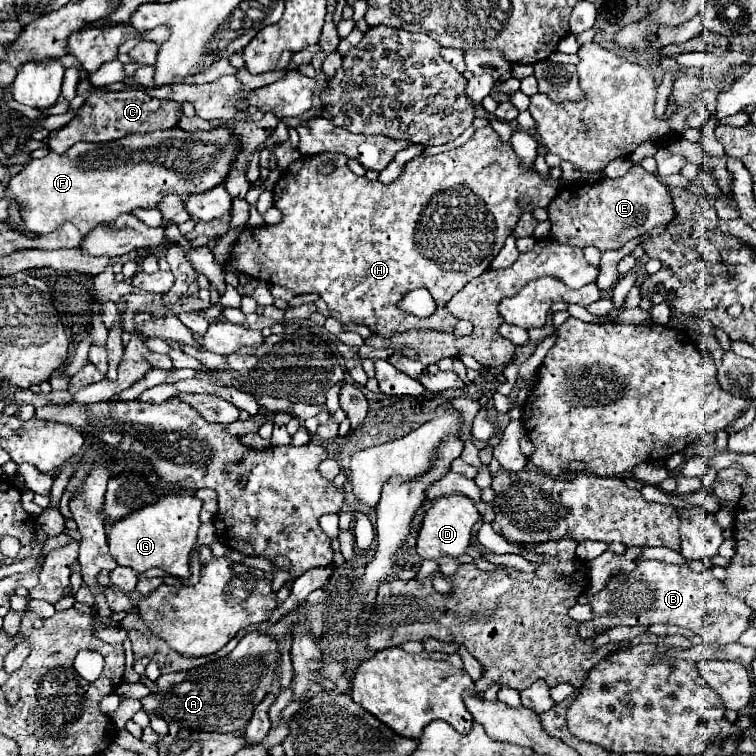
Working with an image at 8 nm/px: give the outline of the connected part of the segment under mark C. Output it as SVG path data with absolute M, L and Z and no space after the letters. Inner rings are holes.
M93 92L77 110L75 118L49 134L49 148L53 152L67 152L77 142L111 142L129 134L149 134L177 124L179 104L171 100L157 100L145 92Z

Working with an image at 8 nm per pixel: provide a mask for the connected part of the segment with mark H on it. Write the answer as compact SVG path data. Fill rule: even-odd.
M485 126L485 128L479 128L475 130L475 134L459 148L453 148L449 152L443 152L443 154L437 154L437 156L417 156L413 160L409 160L401 172L401 176L393 182L393 184L381 184L379 180L367 180L367 178L361 178L361 176L355 176L349 168L347 168L347 158L343 154L317 154L317 156L309 156L309 158L301 158L297 162L293 162L279 178L273 194L275 194L275 206L281 210L283 218L279 224L275 226L263 226L263 228L247 228L243 230L243 234L237 238L235 246L233 246L233 262L229 266L229 270L237 272L237 274L247 274L247 276L253 276L255 280L263 280L267 284L277 284L277 286L283 286L287 290L293 290L297 296L301 294L309 294L309 292L317 292L319 298L323 298L329 306L329 314L339 320L341 324L343 322L357 322L357 324L365 324L369 326L373 332L377 334L383 334L383 336L391 336L395 332L407 332L407 330L413 330L413 328L435 328L435 330L445 330L445 332L451 332L453 326L457 324L455 318L451 318L451 314L447 314L443 310L445 302L451 300L469 280L481 276L491 260L499 254L499 250L503 248L505 244L505 238L513 232L519 216L521 216L521 204L525 206L549 206L549 202L559 194L561 190L561 182L559 180L543 180L537 170L527 170L521 160L515 156L513 148L509 144L501 144L497 132L491 128L491 126ZM321 164L333 164L333 172L331 174L321 174L319 172L319 166ZM415 288L427 288L431 292L431 296L435 298L437 302L437 310L429 316L429 318L399 318L399 308L397 308L397 302L399 302L399 296L403 296L405 292L409 290L415 290Z

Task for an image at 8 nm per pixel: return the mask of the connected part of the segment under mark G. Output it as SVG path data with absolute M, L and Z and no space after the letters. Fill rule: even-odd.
M165 496L157 504L145 506L143 510L117 520L107 536L109 552L117 564L129 566L137 572L161 568L173 576L189 578L189 554L197 542L197 530L201 526L199 510L201 500L197 496Z

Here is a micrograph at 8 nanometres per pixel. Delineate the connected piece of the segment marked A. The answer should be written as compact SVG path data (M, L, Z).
M249 632L239 640L233 652L213 660L213 664L199 666L197 670L163 674L155 680L157 692L145 696L143 710L165 718L167 724L177 724L187 730L205 732L235 732L245 730L253 708L265 698L275 668L277 668L277 644L263 632Z

